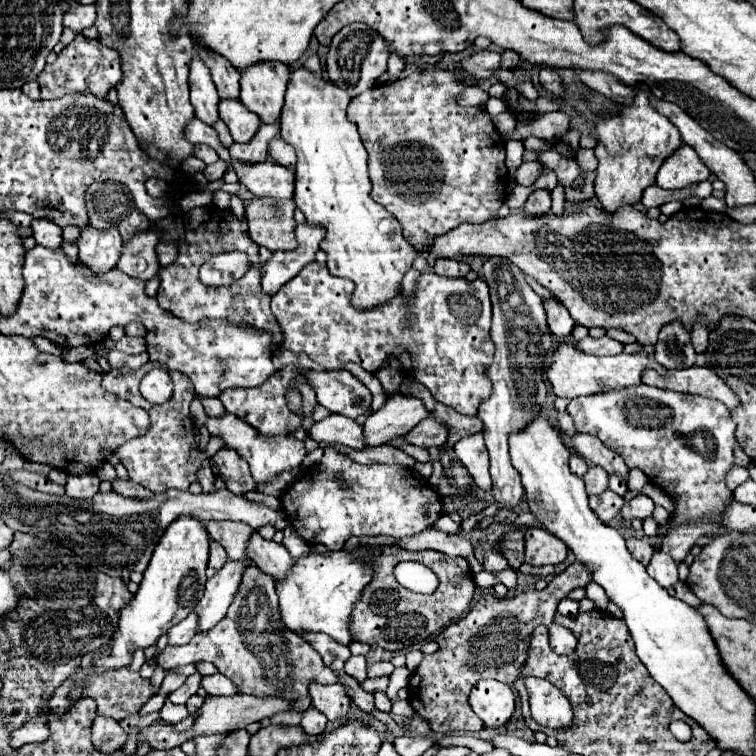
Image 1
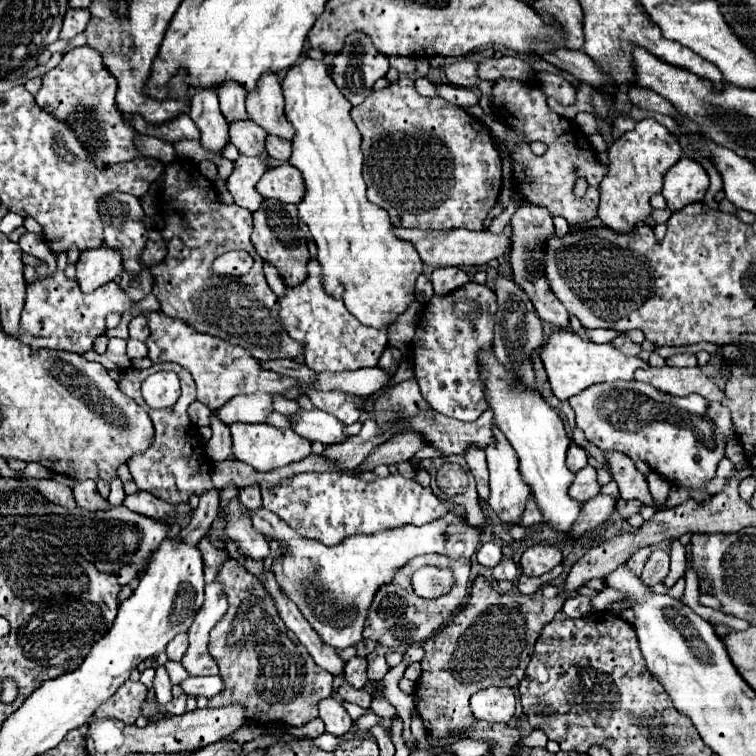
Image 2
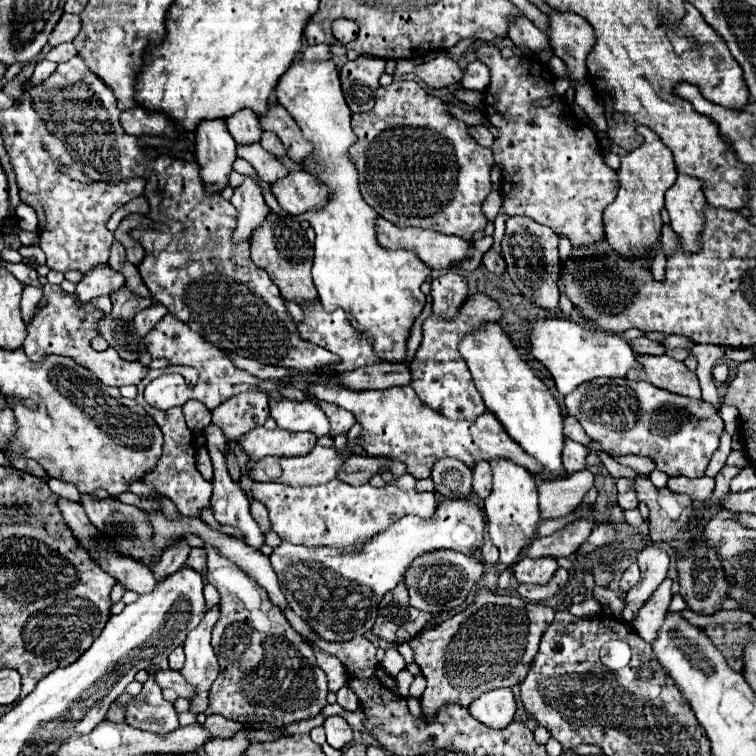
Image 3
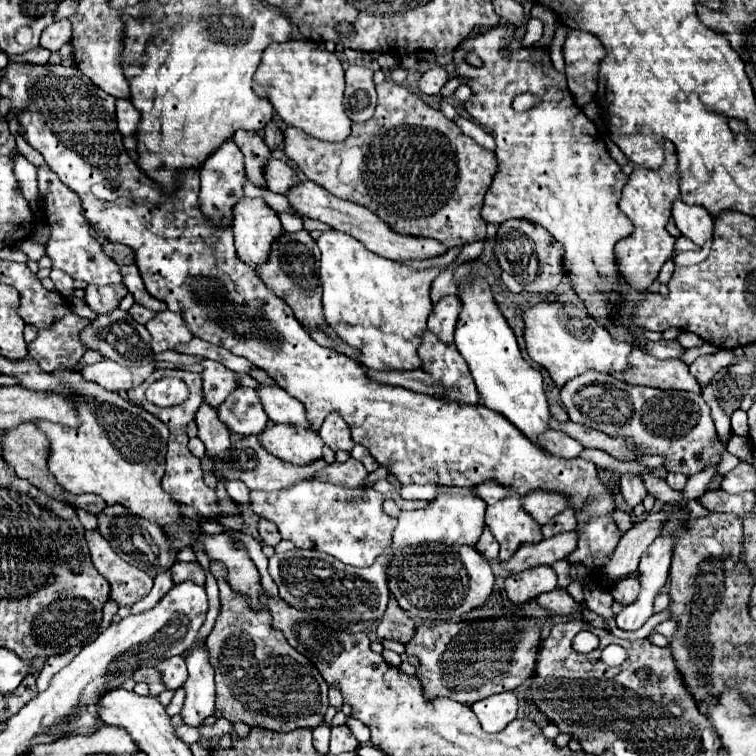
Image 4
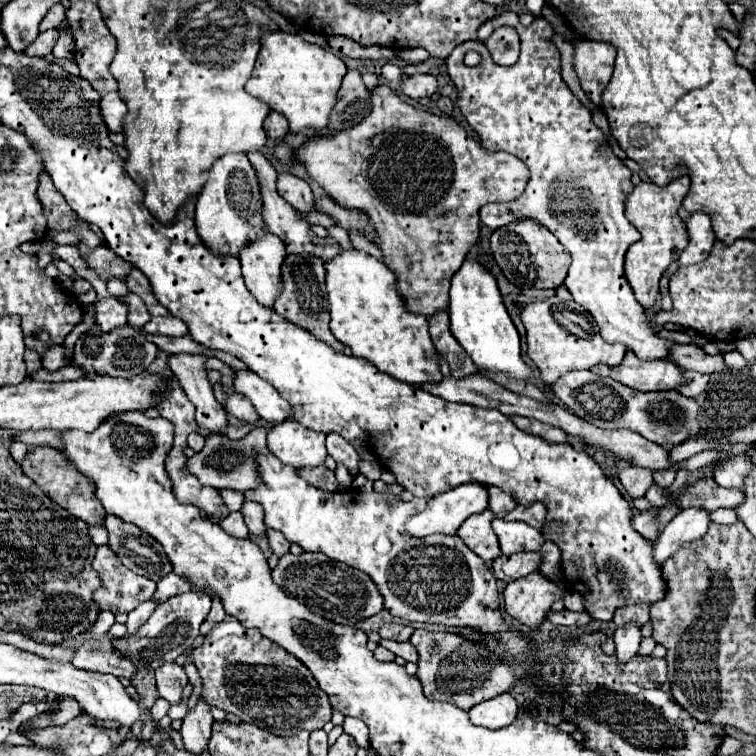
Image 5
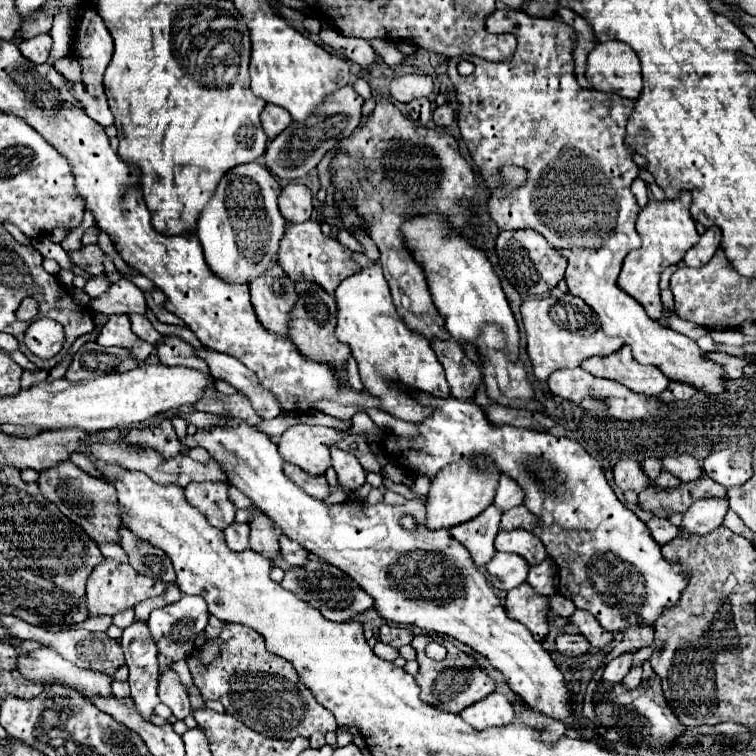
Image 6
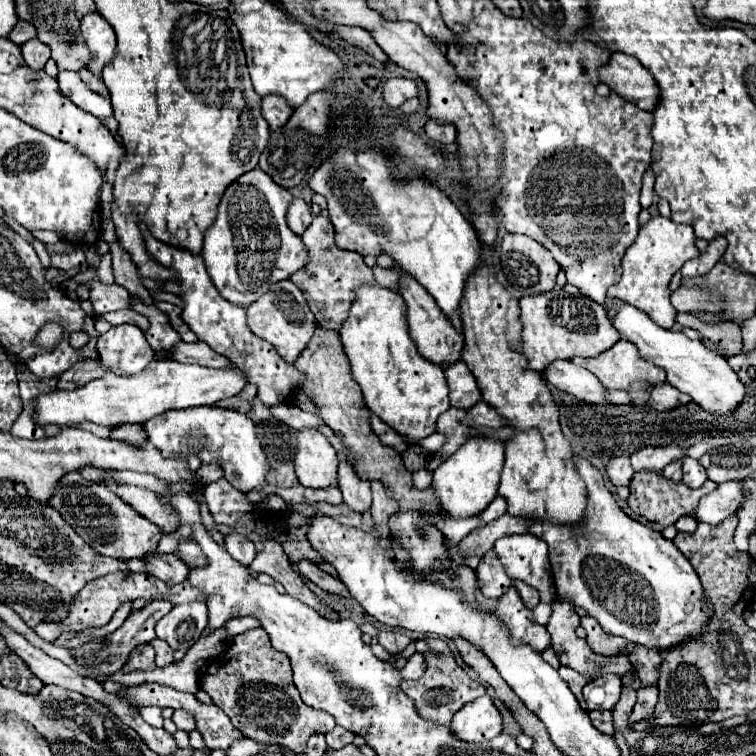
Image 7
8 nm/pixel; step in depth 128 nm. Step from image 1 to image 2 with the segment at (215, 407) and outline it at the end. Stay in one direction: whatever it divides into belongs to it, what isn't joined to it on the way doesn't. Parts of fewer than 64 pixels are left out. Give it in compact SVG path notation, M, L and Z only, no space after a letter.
M212 410L210 416L210 428L212 428L212 438L206 444L206 456L214 462L226 460L232 456L232 442L230 442L230 428L218 418L218 410Z

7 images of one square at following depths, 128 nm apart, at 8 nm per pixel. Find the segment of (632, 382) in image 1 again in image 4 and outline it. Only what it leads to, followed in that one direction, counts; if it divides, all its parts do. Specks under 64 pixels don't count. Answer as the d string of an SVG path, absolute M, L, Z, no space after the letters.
M548 298L546 302L540 302L526 310L524 324L528 356L550 372L558 388L584 372L612 374L628 370L628 356L632 352L632 344L616 342L604 326L600 326L590 314L574 304L560 304L554 298Z

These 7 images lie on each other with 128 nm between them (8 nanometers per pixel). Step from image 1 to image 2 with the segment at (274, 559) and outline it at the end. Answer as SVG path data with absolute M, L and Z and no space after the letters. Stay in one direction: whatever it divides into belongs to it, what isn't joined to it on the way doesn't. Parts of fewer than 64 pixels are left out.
M230 484L224 490L220 490L220 506L224 508L226 516L226 534L238 544L238 548L246 556L264 562L270 556L270 546L262 534L254 532L248 512L240 508L236 486Z

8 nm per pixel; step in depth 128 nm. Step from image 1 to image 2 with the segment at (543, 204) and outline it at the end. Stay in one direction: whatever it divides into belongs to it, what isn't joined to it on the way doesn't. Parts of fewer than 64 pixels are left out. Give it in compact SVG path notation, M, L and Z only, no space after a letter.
M522 204L518 208L518 212L512 216L510 220L512 226L512 254L510 254L510 266L512 266L512 276L516 280L516 284L520 284L524 288L524 292L528 294L528 298L532 300L538 316L552 324L554 328L568 328L570 324L570 314L564 308L564 304L554 296L554 292L548 288L548 282L544 278L544 242L554 234L554 224L552 224L552 216L548 212L548 208L540 208L534 204Z

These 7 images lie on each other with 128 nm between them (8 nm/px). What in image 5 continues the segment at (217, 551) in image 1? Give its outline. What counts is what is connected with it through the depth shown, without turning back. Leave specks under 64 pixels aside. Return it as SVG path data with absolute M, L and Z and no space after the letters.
M170 572L168 576L164 576L164 580L158 582L158 590L154 592L154 598L164 602L176 594L182 594L182 592L190 592L192 590L192 584L186 576L178 576L174 572Z

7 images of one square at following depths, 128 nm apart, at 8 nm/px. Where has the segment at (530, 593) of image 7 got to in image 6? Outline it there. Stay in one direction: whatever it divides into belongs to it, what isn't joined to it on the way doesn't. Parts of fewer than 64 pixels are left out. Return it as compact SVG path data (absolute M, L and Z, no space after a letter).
M546 556L540 564L530 568L528 584L536 588L536 592L540 594L546 594L546 596L556 594L556 564L550 556Z

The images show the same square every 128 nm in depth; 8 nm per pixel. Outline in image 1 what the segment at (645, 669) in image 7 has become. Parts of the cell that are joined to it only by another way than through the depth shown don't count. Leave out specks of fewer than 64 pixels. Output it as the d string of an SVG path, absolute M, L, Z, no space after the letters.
M628 538L626 540L628 550L632 552L632 556L636 556L636 560L640 560L644 566L648 566L652 554L654 554L654 546L648 540L638 540L638 538Z

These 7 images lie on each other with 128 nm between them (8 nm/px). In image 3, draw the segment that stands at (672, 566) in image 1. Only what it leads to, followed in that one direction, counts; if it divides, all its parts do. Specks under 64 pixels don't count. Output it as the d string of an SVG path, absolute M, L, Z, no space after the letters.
M652 544L646 546L636 556L636 560L638 560L642 576L640 576L640 582L626 592L626 608L618 616L618 618L624 618L626 622L630 622L634 618L634 614L640 610L642 602L660 586L660 582L668 574L668 564L670 564L668 554L662 548L652 546Z

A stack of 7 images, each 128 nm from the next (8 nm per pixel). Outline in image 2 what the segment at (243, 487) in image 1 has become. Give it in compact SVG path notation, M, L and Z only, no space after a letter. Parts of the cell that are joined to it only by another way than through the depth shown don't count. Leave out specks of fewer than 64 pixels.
M254 484L254 486L246 486L246 488L240 488L240 494L238 494L240 502L248 508L260 508L262 506L262 498L260 498L260 488Z

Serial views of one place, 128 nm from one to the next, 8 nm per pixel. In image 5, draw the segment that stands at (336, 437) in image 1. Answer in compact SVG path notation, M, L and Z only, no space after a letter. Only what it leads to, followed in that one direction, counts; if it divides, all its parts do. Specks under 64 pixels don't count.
M236 372L234 390L250 398L256 412L270 424L280 424L292 418L292 404L288 404L276 392L276 388L272 388L266 380L262 380L254 372Z

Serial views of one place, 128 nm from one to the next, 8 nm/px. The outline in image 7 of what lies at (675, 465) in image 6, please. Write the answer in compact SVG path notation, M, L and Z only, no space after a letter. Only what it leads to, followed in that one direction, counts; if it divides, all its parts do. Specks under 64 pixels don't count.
M682 456L682 472L684 472L686 486L690 486L690 488L700 488L708 480L700 462L690 456Z

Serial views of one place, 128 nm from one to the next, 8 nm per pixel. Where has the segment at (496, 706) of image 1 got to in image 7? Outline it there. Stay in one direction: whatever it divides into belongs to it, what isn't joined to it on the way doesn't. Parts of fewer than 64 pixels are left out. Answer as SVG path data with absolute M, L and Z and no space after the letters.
M484 694L456 712L450 728L460 740L486 742L502 732L502 714L494 706L492 698Z

